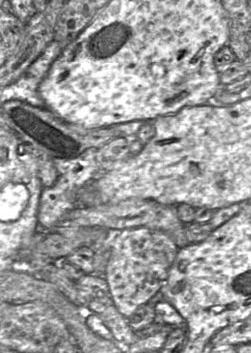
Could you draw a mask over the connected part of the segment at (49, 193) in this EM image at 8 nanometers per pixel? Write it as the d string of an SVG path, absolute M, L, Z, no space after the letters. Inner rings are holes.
M91 148L85 150L83 153L75 158L62 159L52 158L52 162L58 172L56 182L48 188L43 188L39 207L38 207L38 223L43 230L49 230L70 210L77 207L76 194L84 185L92 182L101 172L103 172L96 160L97 149Z

